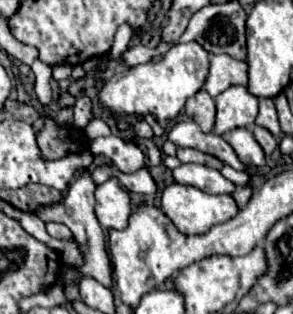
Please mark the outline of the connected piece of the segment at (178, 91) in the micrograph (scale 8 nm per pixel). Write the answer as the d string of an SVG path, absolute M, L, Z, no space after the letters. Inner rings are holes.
M196 42L174 44L166 54L154 56L150 62L136 68L128 68L112 76L100 90L100 100L112 110L114 116L146 116L152 114L156 120L172 120L184 108L186 100L194 96L206 82L210 60L208 52Z

